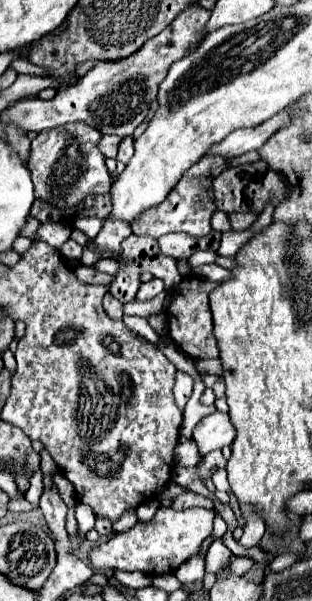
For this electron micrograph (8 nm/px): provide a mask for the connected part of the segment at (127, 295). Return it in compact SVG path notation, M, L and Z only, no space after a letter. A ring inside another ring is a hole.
M130 234L122 242L118 264L120 270L110 284L110 294L122 304L126 304L132 302L134 294L138 292L140 272L174 272L176 260L160 252L156 238ZM156 256L162 256L162 268Z

